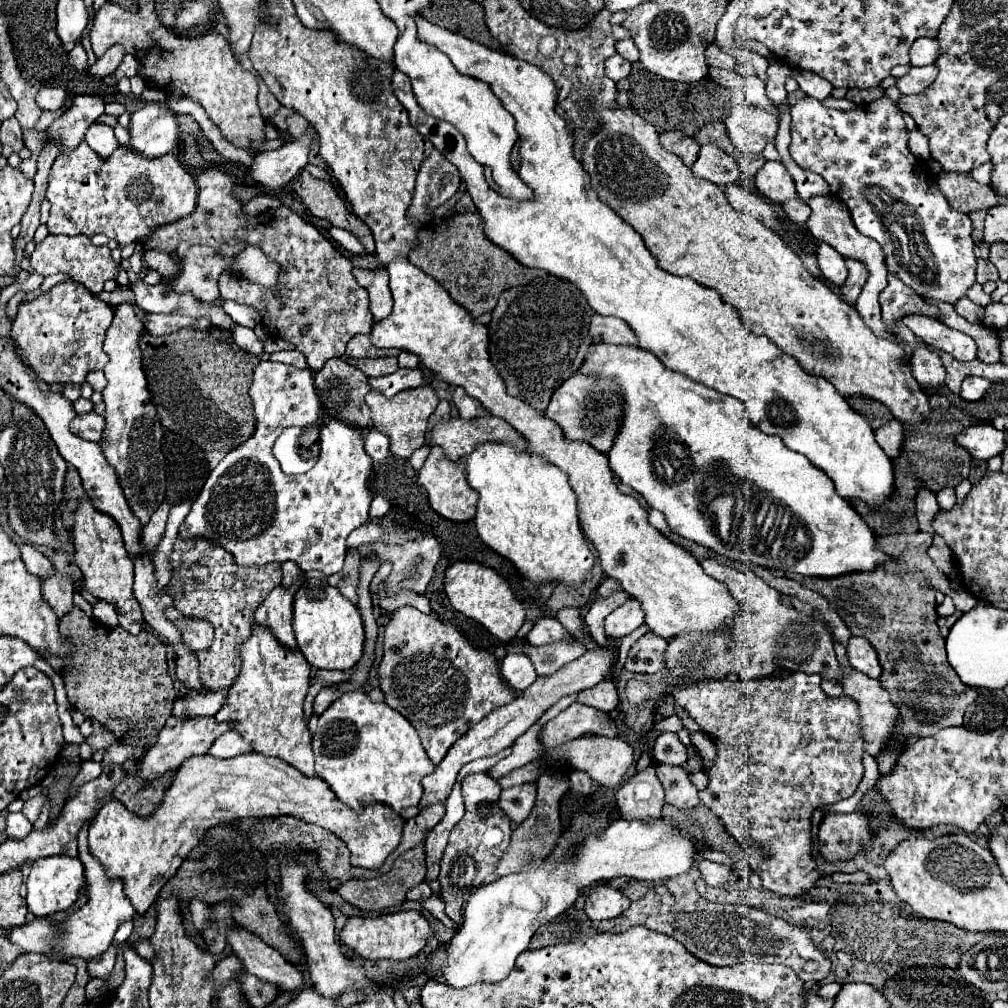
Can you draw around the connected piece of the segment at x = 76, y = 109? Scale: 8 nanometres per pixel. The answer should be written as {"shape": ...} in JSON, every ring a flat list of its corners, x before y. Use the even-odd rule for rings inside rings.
{"shape":[[76,96,66,114,50,124,50,136,46,142,56,140,64,146,64,152,74,150,84,140,84,134,90,128,90,124,96,122,96,118,102,114,104,102,100,96]]}

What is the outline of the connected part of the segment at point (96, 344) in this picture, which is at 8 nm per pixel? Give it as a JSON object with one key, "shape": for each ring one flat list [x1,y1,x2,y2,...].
{"shape":[[64,282,42,292,32,302,22,302,18,306,10,338,16,340,26,364,30,364,44,382,84,384,88,372,102,370,108,362,108,354,102,346,112,318,114,312,108,304,94,298,80,284]]}

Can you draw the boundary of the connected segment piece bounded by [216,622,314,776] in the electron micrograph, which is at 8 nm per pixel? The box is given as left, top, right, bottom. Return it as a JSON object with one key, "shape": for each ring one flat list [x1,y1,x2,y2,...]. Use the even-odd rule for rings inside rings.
{"shape":[[252,622,250,636,238,646,242,668,228,690,226,702,216,714,216,720,238,722,234,728,252,742,254,750,264,756,276,756,292,764,306,776,314,776,312,734,304,718,304,698,310,688,312,666,304,660,298,648,286,648,276,642,268,626]]}

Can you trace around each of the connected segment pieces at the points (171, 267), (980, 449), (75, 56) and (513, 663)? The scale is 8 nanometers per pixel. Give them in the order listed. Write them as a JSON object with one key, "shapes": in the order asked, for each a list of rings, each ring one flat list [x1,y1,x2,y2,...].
{"shapes":[[[146,250,144,252,144,264,146,264,146,268,156,270,164,280,172,280,180,272,174,258,166,252,160,252,160,250]],[[992,424,970,426,960,436,956,436,956,442,964,446,978,460,990,460,1002,454,1006,448,1004,432,996,430]],[[78,42,76,46,74,46,74,50,68,54,68,60,70,60,70,64,76,68,76,70,84,70,86,68,86,50,84,50,84,46]],[[506,654,502,660,502,678,516,690,526,690,538,676,528,656,524,654]]]}

